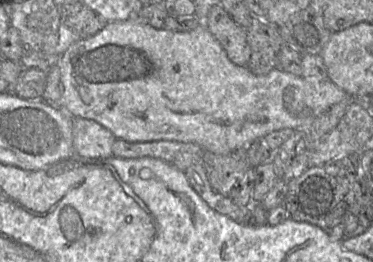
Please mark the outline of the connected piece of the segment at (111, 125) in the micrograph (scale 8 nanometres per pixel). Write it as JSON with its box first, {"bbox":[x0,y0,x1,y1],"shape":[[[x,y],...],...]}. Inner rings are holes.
{"bbox":[57,17,352,155],"shape":[[[136,17],[123,21],[105,23],[102,29],[89,38],[80,38],[71,44],[60,56],[57,66],[60,72],[61,97],[59,108],[71,117],[79,117],[93,120],[109,130],[117,139],[127,142],[153,142],[153,141],[176,141],[194,143],[203,150],[210,151],[217,155],[225,155],[234,150],[245,148],[256,140],[263,139],[267,134],[282,130],[292,129],[294,131],[305,131],[312,122],[327,108],[333,104],[352,99],[347,93],[336,86],[330,80],[310,82],[303,77],[295,76],[284,72],[281,69],[273,69],[266,75],[256,76],[247,67],[237,66],[228,58],[220,43],[209,32],[204,23],[201,23],[193,30],[186,32],[173,32],[171,30],[156,29],[141,22]]]}

